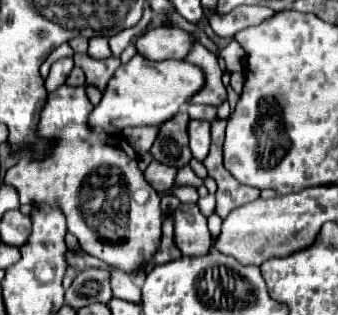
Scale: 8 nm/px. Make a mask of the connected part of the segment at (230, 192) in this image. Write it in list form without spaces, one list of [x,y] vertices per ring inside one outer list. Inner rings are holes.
[[[212,121],[212,147],[208,157],[204,159],[204,165],[208,169],[208,175],[218,183],[218,191],[216,191],[216,215],[220,215],[222,219],[236,207],[250,203],[254,199],[260,197],[260,189],[256,187],[248,187],[238,183],[226,169],[222,163],[222,143],[224,143],[224,129],[226,129],[226,121]]]

